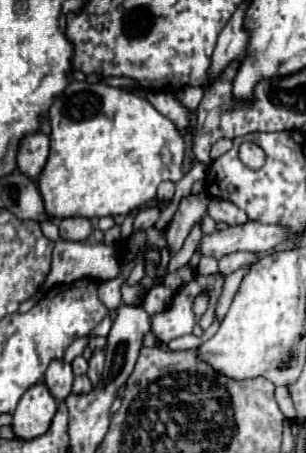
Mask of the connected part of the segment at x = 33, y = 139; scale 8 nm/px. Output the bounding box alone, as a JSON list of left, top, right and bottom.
[17,131,49,181]

